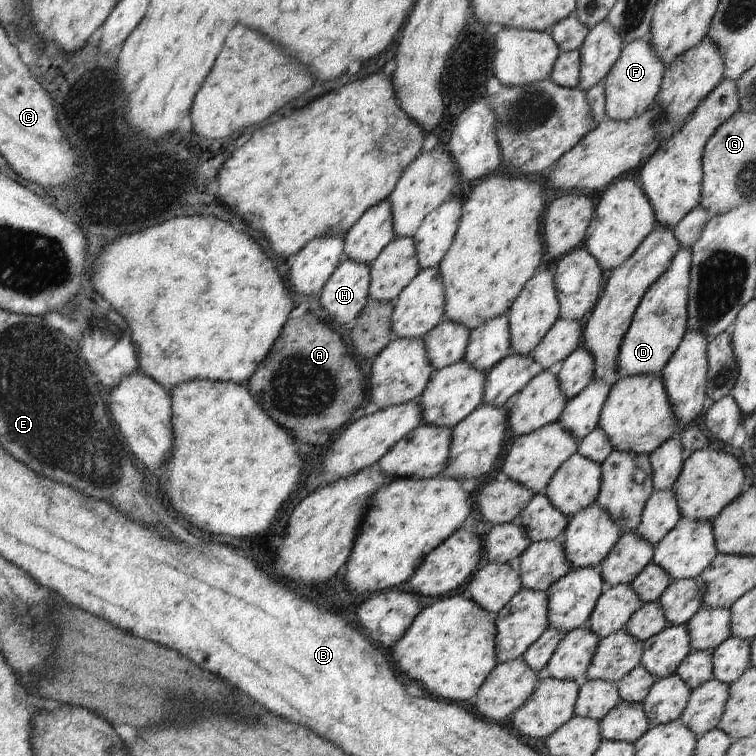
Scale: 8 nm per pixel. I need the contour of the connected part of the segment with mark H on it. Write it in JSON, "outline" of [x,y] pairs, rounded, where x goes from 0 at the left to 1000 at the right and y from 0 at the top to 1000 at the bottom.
{"outline":[[[456,341],[426,380],[422,401],[447,429],[466,429],[488,396],[491,351]]]}

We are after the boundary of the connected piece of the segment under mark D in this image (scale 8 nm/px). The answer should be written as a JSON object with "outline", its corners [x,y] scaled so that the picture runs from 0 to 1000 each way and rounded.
{"outline":[[[902,327],[892,337],[884,357],[857,380],[820,456],[816,474],[816,491],[820,497],[868,496],[873,499],[878,483],[894,466],[909,438],[909,389],[914,347],[914,328]]]}

